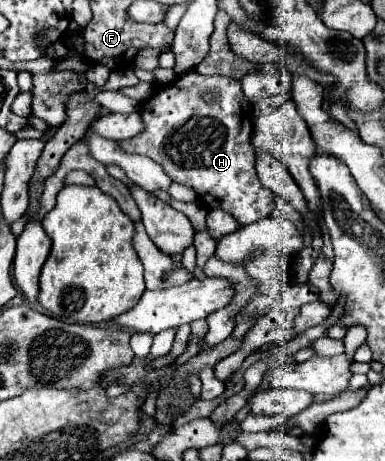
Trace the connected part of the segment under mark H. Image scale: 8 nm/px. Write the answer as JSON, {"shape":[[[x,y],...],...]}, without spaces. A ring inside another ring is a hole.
{"shape":[[[189,72],[179,76],[167,86],[159,86],[149,100],[139,106],[145,130],[133,140],[123,140],[119,146],[129,154],[143,154],[153,158],[163,166],[165,174],[179,184],[193,186],[203,200],[205,208],[221,208],[237,216],[237,220],[247,226],[259,218],[267,218],[275,210],[275,194],[261,186],[255,176],[255,156],[249,144],[253,130],[253,106],[241,90],[241,82],[225,76],[201,76],[199,72]],[[205,94],[213,94],[211,102],[205,100]]]}

